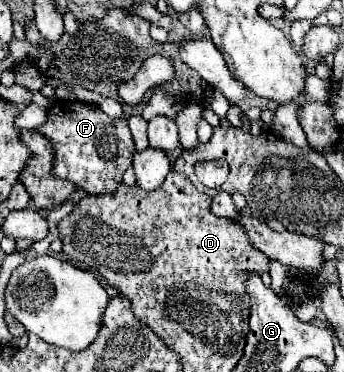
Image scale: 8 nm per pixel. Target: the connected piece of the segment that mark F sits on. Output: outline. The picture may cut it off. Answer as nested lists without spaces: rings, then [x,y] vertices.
[[[77,100],[53,102],[47,122],[39,128],[43,136],[51,138],[55,146],[55,170],[53,174],[73,182],[79,190],[89,194],[109,194],[119,186],[123,172],[133,166],[135,142],[127,120],[111,118],[101,108]]]

